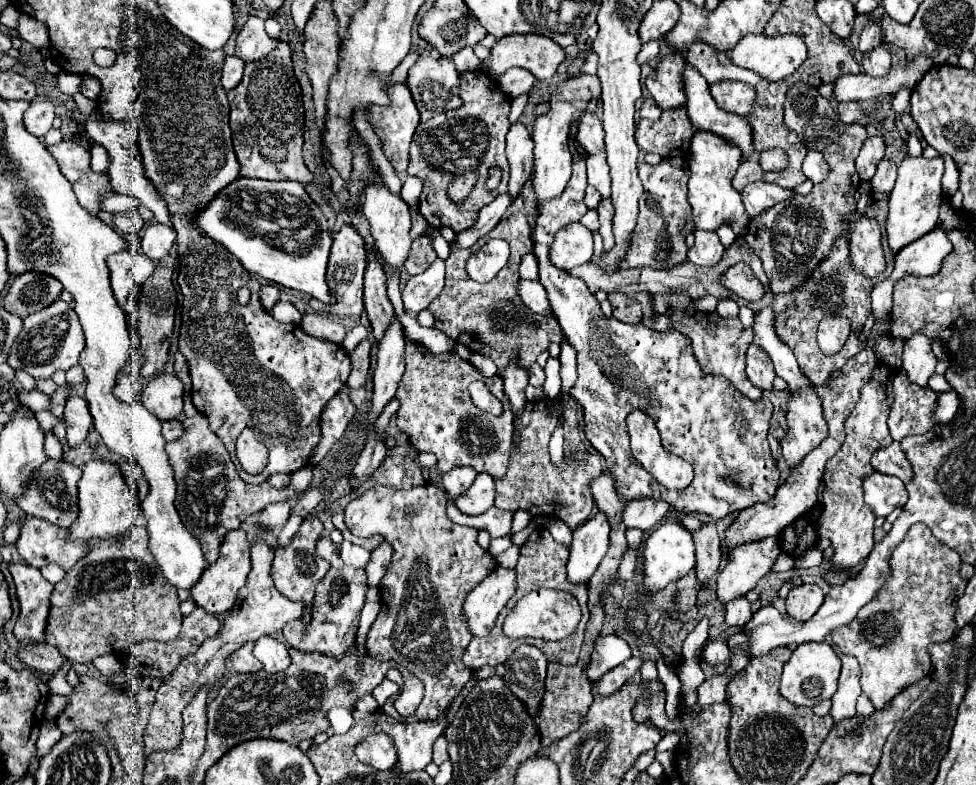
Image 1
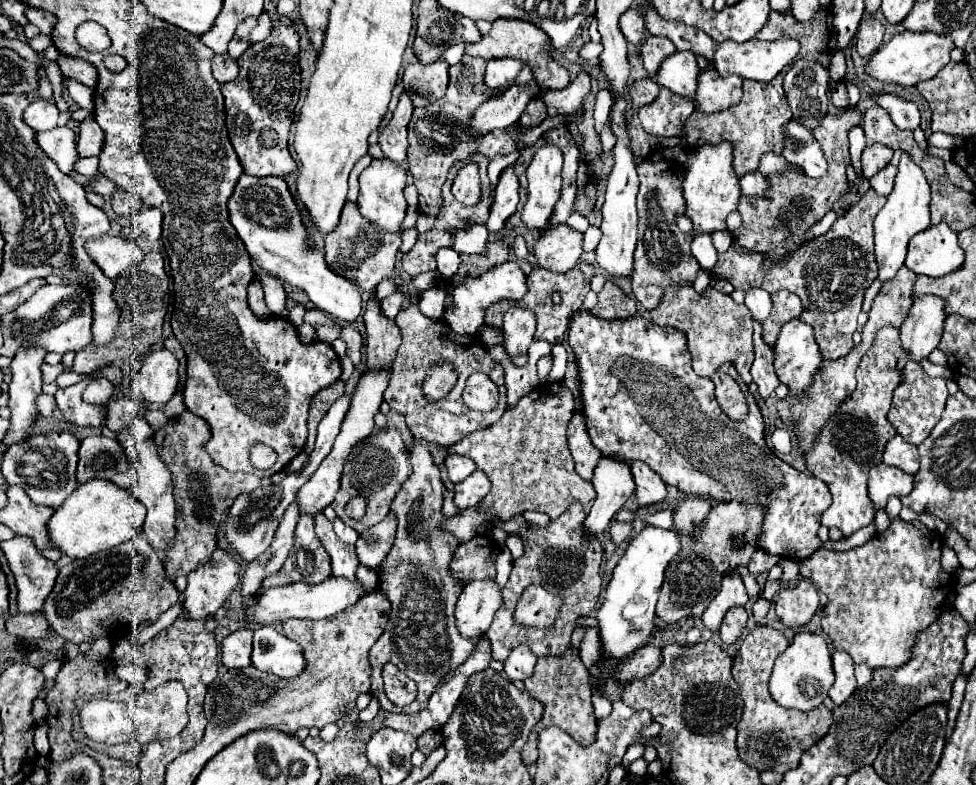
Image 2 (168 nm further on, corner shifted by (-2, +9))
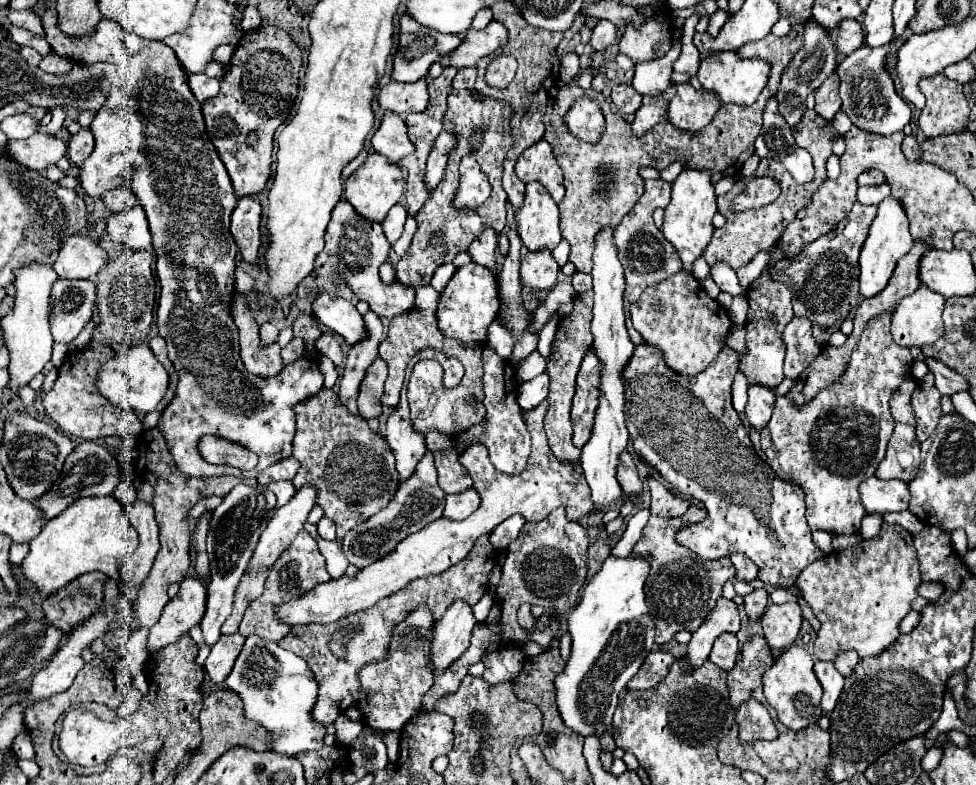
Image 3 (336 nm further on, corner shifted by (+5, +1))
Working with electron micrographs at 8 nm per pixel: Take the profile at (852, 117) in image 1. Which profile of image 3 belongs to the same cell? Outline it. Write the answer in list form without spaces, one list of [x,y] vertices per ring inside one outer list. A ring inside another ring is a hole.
[[[832,73],[818,89],[816,89],[816,105],[814,111],[824,119],[830,119],[840,111],[840,97],[838,97],[838,77]]]

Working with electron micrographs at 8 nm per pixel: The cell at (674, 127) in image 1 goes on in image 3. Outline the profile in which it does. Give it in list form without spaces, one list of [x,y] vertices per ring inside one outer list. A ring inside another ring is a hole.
[[[668,87],[660,97],[664,99],[654,99],[650,95],[642,97],[642,107],[636,111],[636,119],[632,123],[632,131],[634,135],[642,137],[644,133],[648,133],[656,123],[660,121],[668,121],[666,119],[666,105],[668,105],[668,97],[674,97],[676,95],[676,87]]]

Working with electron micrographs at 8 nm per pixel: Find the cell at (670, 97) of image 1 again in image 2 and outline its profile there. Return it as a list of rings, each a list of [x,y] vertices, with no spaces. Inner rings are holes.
[[[649,35],[643,45],[641,45],[641,59],[643,59],[643,65],[645,65],[645,71],[651,79],[657,77],[657,67],[661,65],[661,59],[667,59],[669,55],[673,55],[673,51],[677,51],[673,47],[673,43],[669,39],[663,39],[663,37],[653,37]]]

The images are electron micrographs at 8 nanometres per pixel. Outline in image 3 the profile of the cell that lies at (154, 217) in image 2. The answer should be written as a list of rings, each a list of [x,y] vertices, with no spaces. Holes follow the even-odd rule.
[[[140,205],[130,207],[130,211],[110,213],[106,231],[112,241],[124,243],[130,249],[150,249],[152,245],[146,213]]]

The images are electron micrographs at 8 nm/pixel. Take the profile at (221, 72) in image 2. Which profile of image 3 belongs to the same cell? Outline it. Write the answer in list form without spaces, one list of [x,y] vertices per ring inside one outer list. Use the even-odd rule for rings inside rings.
[[[204,73],[190,75],[188,81],[190,81],[190,91],[194,91],[194,97],[198,99],[198,103],[212,99],[220,91],[220,81],[214,79],[214,77],[206,77]]]

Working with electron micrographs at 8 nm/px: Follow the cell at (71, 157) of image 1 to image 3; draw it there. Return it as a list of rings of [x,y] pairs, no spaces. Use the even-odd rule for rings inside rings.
[[[34,133],[24,141],[8,141],[6,153],[8,159],[12,157],[26,169],[44,171],[48,165],[54,165],[60,157],[64,157],[66,145],[58,137],[46,133]]]

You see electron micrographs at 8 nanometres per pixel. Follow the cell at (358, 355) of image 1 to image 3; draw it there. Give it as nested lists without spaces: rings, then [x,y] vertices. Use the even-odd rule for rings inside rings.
[[[324,333],[320,339],[316,339],[314,347],[316,347],[316,351],[318,351],[320,355],[328,357],[334,365],[342,365],[342,361],[344,361],[342,347],[340,347],[340,343],[336,341],[336,337],[334,337],[334,335]]]

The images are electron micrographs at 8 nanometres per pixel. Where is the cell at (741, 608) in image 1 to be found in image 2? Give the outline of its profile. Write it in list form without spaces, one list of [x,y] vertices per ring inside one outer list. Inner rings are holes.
[[[731,607],[731,609],[727,611],[727,615],[725,615],[721,627],[719,627],[719,633],[721,633],[723,643],[727,643],[727,645],[737,643],[741,631],[743,631],[743,627],[745,627],[745,623],[747,623],[747,619],[749,619],[749,615],[747,615],[745,607]]]

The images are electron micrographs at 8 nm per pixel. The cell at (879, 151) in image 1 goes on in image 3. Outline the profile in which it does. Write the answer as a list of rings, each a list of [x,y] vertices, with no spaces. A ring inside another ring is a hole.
[[[876,169],[866,171],[858,177],[858,185],[882,185],[882,183],[886,183],[886,177]]]

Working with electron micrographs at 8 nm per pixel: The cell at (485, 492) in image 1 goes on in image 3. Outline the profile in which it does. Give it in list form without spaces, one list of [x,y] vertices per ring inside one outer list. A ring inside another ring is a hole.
[[[466,489],[462,493],[454,493],[454,495],[446,495],[446,509],[444,509],[444,517],[454,519],[454,521],[462,521],[468,515],[472,515],[476,511],[480,503],[480,495],[474,489]]]

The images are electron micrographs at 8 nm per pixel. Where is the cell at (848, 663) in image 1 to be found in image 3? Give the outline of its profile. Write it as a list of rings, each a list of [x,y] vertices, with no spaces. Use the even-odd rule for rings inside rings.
[[[818,659],[814,661],[814,673],[824,689],[822,709],[824,709],[824,713],[830,713],[838,701],[842,687],[844,687],[844,677],[836,671],[832,661],[818,661]]]

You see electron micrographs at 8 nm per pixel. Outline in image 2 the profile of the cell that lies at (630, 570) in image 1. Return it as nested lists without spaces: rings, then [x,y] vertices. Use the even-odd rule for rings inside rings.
[[[613,521],[611,527],[609,527],[609,535],[611,535],[611,539],[613,539],[615,545],[621,545],[629,537],[629,533],[631,533],[631,525],[627,525],[627,523]]]

